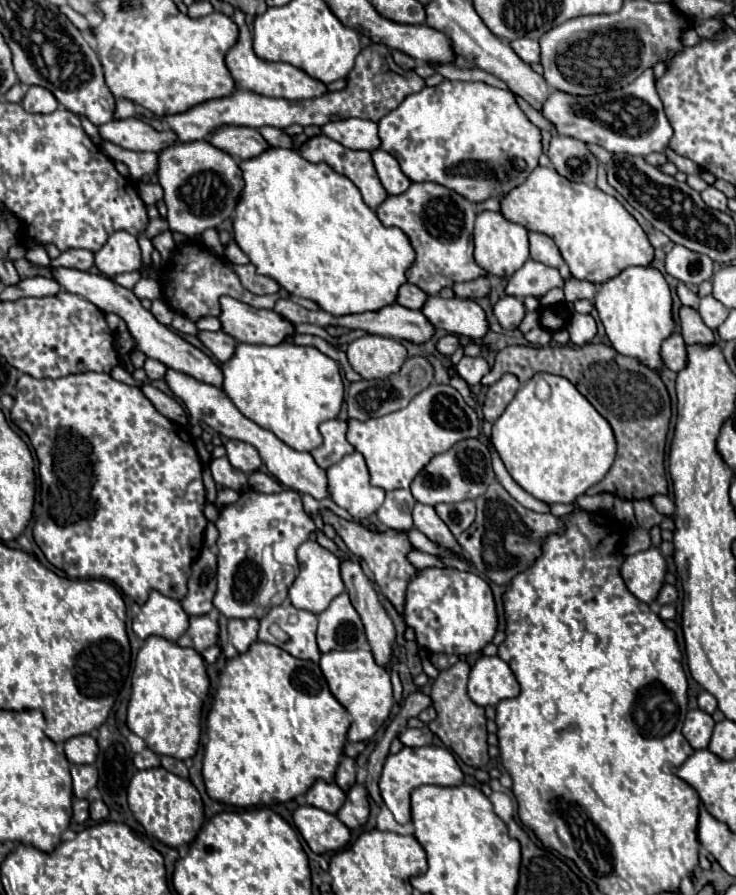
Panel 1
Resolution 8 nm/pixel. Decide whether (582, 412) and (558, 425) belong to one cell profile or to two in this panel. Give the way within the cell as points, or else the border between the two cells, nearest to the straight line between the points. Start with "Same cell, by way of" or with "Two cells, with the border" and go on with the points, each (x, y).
Same cell, by way of (564, 412)

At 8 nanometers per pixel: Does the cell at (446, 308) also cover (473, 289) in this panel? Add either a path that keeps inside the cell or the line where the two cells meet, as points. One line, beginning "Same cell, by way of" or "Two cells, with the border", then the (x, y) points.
Two cells, with the border (454, 296), (460, 297), (461, 299), (472, 299), (476, 301), (481, 301)

